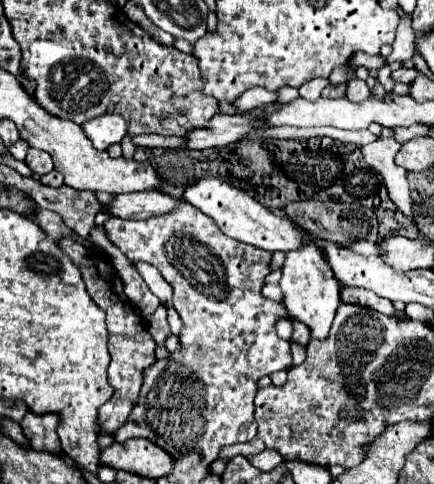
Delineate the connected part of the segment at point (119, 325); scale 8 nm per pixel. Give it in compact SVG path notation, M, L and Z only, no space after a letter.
M61 237L57 245L79 267L79 271L83 275L83 281L89 287L91 299L107 313L109 355L111 355L109 383L115 389L115 393L99 409L99 429L105 431L105 433L115 433L119 427L123 427L123 423L127 423L133 407L137 405L139 391L141 391L141 385L143 385L143 371L157 361L157 357L155 357L157 343L153 341L151 333L147 331L143 317L139 313L135 313L133 305L129 303L127 295L123 293L123 281L119 279L113 263L111 263L111 259L107 255L103 255L97 249L81 245L73 237Z

